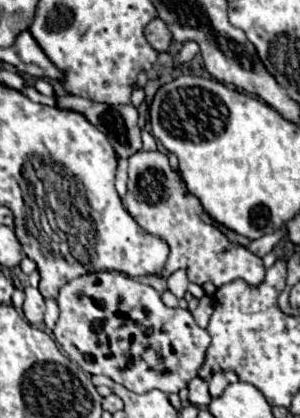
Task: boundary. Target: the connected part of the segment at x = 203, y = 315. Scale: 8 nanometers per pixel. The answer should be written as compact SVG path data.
M203 297L203 299L199 299L197 309L193 311L193 319L197 321L199 327L207 327L211 313L213 313L213 301L211 301L211 297Z

